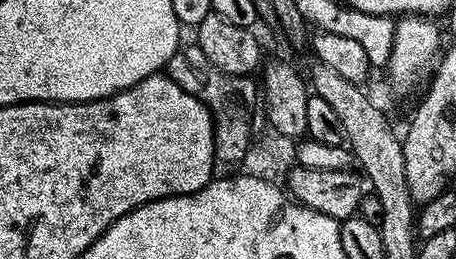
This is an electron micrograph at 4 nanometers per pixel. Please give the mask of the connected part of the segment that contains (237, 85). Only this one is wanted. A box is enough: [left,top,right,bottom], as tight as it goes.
[165,43,261,175]

